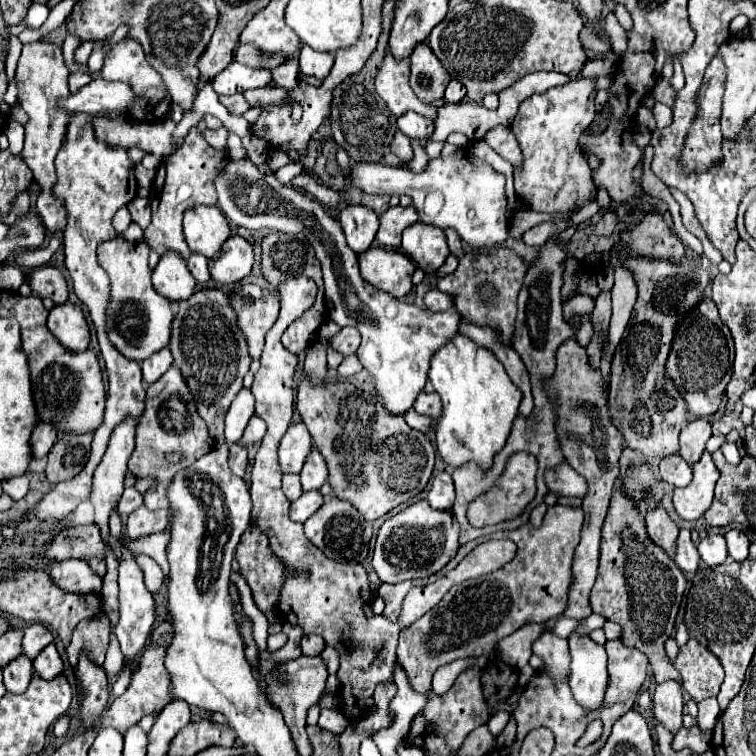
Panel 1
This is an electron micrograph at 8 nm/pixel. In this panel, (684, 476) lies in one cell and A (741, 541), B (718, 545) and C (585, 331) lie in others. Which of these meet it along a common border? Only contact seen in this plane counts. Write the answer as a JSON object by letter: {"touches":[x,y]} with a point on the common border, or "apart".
{"A":"apart","B":"apart","C":"apart"}

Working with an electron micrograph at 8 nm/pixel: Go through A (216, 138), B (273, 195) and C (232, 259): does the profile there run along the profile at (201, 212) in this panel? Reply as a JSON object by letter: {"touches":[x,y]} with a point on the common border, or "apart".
{"A":"apart","B":{"touches":[224,215]},"C":{"touches":[221,246]}}

